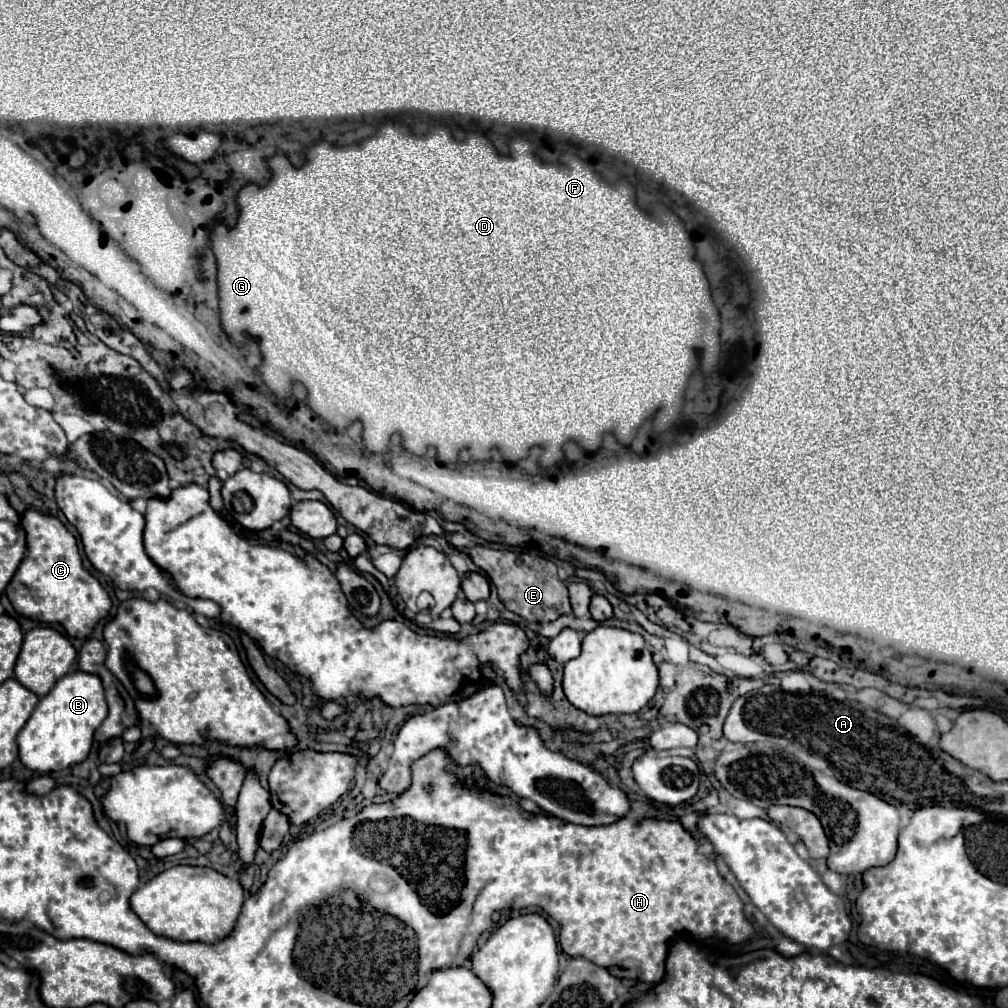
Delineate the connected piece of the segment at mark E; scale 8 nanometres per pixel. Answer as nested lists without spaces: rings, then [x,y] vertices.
[[[476,546],[464,550],[470,554],[472,562],[482,568],[498,590],[500,602],[514,614],[526,618],[528,622],[552,622],[562,614],[570,614],[570,600],[566,584],[558,578],[556,566],[548,558],[530,556],[514,550],[490,550],[486,546]]]

